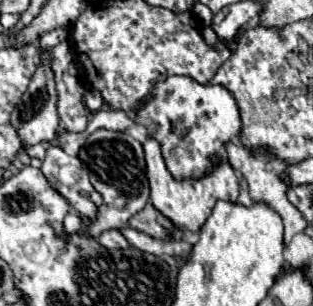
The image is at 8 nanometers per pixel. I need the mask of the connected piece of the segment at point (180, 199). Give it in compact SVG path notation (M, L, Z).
M147 137L143 143L145 149L145 161L147 161L147 179L149 179L150 201L163 213L167 215L179 229L183 231L199 231L201 225L211 215L213 205L219 199L231 199L237 201L239 195L239 179L227 159L217 159L203 177L199 179L175 179L171 171L167 169L165 157L161 153L161 143L153 137Z

